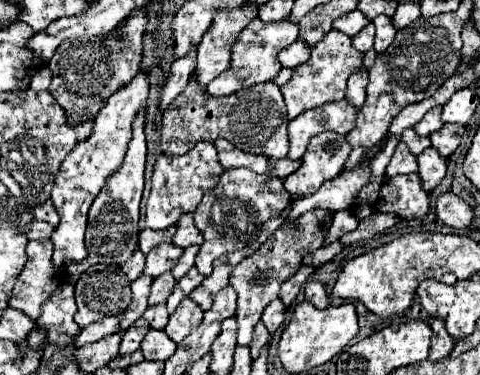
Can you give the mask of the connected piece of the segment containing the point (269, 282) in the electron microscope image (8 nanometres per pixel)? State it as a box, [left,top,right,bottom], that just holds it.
[231,209,333,347]

